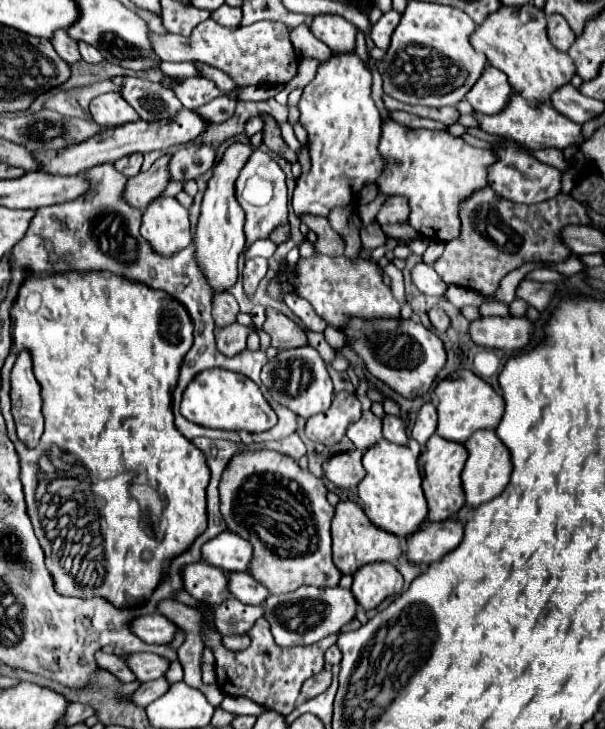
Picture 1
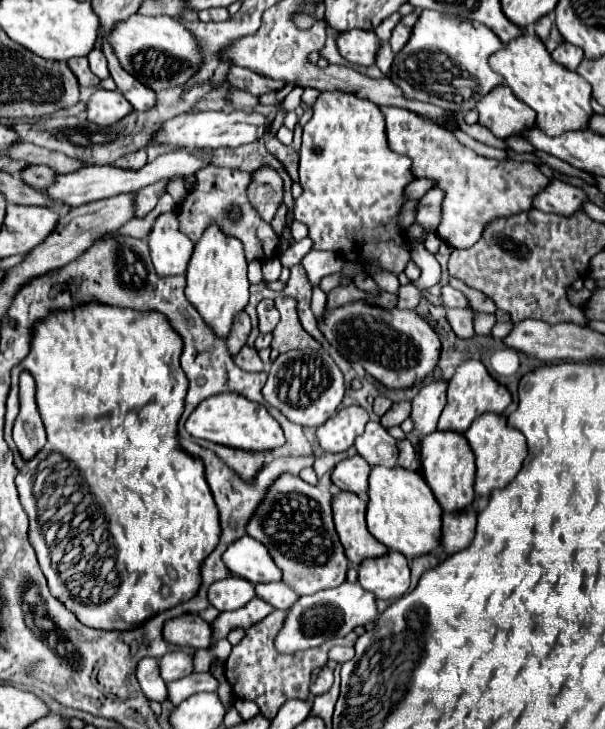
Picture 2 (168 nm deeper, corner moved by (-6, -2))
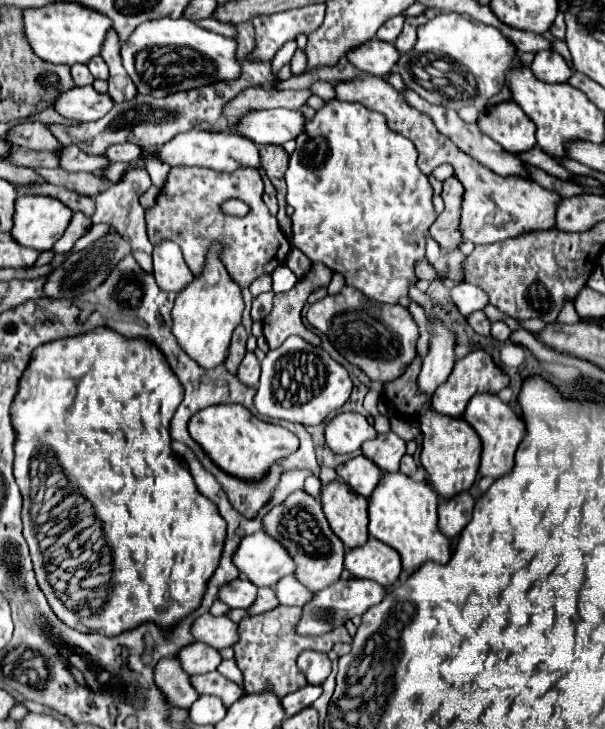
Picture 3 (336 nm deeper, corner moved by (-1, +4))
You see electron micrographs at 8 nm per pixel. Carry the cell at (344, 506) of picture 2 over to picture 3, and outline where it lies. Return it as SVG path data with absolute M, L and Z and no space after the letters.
M332 480L320 490L322 510L332 532L346 548L362 546L368 540L368 500L350 490L342 480Z

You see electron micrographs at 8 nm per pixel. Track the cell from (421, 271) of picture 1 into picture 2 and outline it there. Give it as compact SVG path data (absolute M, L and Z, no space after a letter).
M449 284L441 286L441 298L443 298L445 306L453 306L453 308L467 308L469 306L467 298L459 290L449 286Z

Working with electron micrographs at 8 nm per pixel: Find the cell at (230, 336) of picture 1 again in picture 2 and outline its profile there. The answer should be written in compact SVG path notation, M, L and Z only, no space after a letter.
M245 344L235 356L233 356L233 362L241 368L241 370L245 370L245 372L261 372L265 366L263 366L263 362L261 362L261 358L259 358L259 354L257 354L257 350L253 348L253 346L249 346L249 344Z

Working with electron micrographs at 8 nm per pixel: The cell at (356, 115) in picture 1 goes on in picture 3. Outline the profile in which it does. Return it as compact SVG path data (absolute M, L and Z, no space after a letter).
M340 100L326 102L326 106L306 122L306 130L296 142L298 148L286 168L286 200L294 208L292 246L304 252L312 262L322 262L332 272L342 274L346 286L360 290L368 300L398 304L418 280L416 264L424 258L428 228L438 216L434 212L434 190L428 176L416 166L416 146L402 134L392 132L380 112Z

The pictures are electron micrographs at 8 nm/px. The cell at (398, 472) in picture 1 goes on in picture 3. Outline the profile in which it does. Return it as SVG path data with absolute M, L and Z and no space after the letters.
M386 472L382 482L370 496L368 532L370 536L388 544L400 554L404 572L412 574L428 560L448 564L452 556L450 540L438 530L436 508L438 508L438 494L430 488L430 484L402 476L402 472Z

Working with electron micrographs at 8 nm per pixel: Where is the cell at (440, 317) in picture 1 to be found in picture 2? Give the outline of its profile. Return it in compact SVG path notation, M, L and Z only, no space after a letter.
M447 308L447 322L457 334L457 338L473 336L473 314L463 308Z

